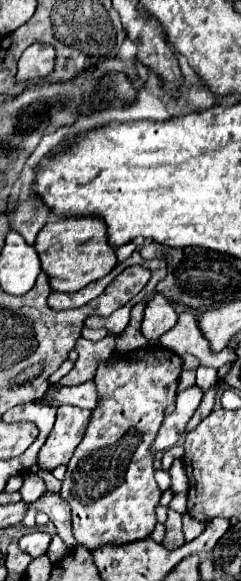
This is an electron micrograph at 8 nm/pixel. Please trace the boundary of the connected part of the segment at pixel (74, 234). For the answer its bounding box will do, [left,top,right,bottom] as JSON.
[34,218,116,292]

